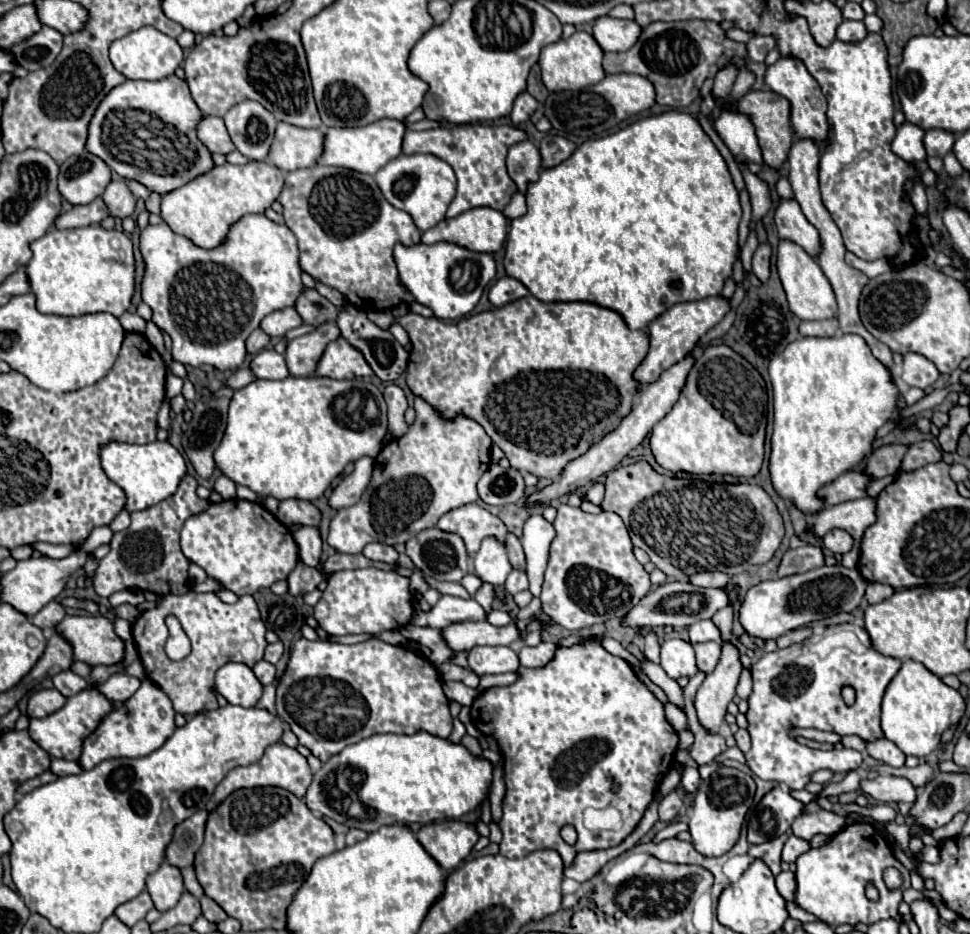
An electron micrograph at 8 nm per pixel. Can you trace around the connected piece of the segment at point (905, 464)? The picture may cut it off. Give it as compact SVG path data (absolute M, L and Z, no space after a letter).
M920 441L920 443L914 443L908 447L906 457L902 461L902 471L914 471L928 463L936 463L940 459L942 459L940 451L930 441Z

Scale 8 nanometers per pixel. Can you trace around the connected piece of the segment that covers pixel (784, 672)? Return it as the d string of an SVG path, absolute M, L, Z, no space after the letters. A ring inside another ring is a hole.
M798 645L766 653L752 665L754 691L748 697L748 731L752 737L752 749L746 753L748 767L766 781L778 781L788 785L790 791L804 789L810 775L818 769L834 769L834 751L816 751L806 745L798 745L788 737L792 727L812 727L832 731L840 737L860 735L864 741L882 739L880 729L880 703L882 695L898 673L902 661L884 657L870 645L864 653L854 653L846 647L832 649L826 657L810 653L806 645L802 651ZM852 687L856 691L856 703L846 707L842 701L842 689Z

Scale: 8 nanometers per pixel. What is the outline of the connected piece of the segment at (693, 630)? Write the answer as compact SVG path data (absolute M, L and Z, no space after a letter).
M710 619L696 621L694 625L690 625L688 631L690 631L690 643L700 643L700 641L716 641L716 643L720 643L722 641L718 627Z

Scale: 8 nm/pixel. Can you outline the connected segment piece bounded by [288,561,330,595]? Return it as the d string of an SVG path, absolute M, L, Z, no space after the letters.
M298 561L298 565L294 567L294 571L288 577L288 587L292 595L304 595L310 593L318 587L318 583L327 580L328 576L322 575L316 567L310 569L308 565L302 565L302 561Z

